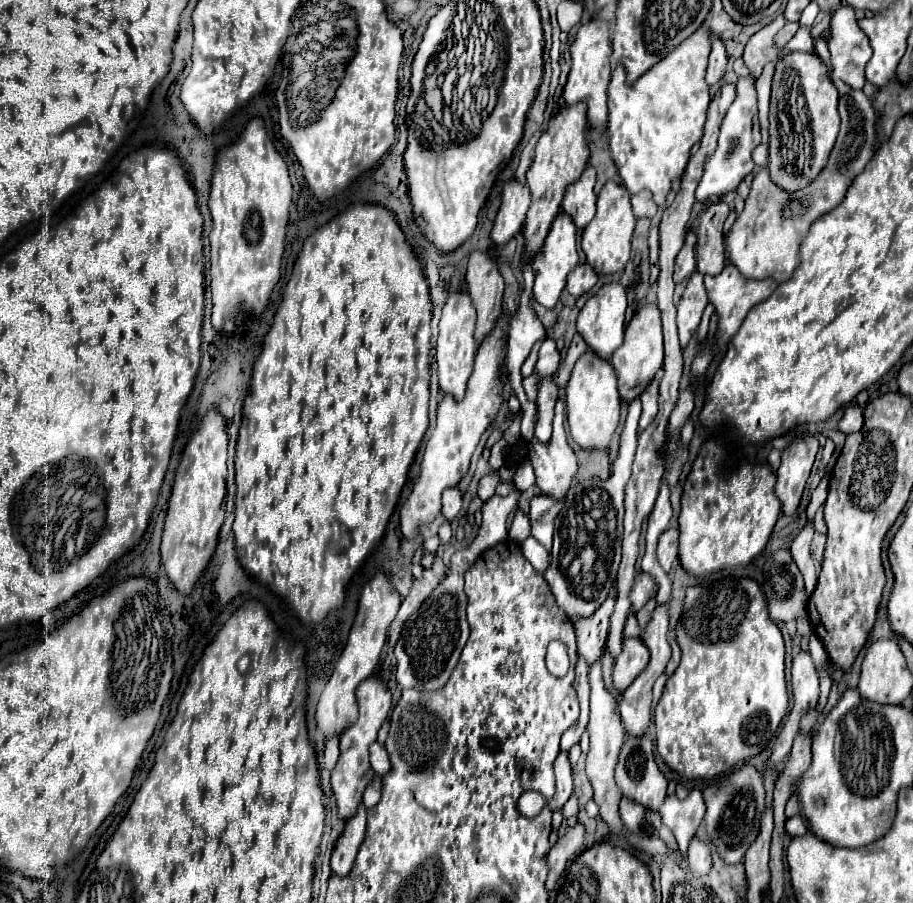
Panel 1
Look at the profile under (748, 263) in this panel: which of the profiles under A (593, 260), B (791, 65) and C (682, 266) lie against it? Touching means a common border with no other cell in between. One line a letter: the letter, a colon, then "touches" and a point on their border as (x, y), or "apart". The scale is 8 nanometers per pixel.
A: apart
B: touches (828, 156)
C: apart

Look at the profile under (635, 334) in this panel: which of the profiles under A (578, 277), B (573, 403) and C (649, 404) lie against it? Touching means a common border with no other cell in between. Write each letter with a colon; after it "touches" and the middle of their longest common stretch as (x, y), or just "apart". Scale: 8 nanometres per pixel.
A: apart
B: touches (616, 379)
C: touches (646, 388)

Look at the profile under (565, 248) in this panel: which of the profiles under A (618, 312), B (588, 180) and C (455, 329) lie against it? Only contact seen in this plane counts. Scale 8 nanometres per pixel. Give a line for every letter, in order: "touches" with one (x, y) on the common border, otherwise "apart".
A: apart
B: touches (571, 217)
C: apart

